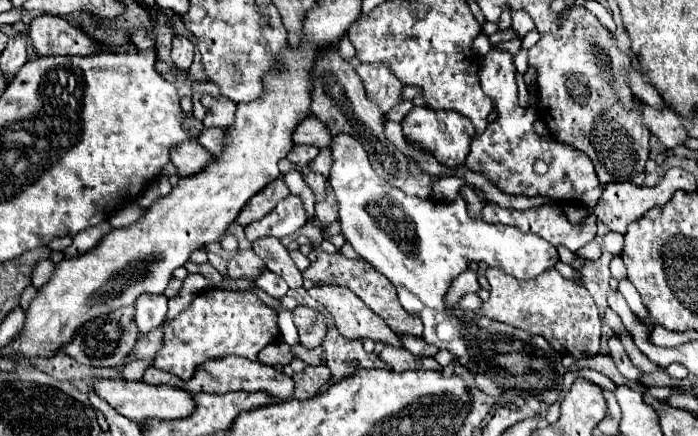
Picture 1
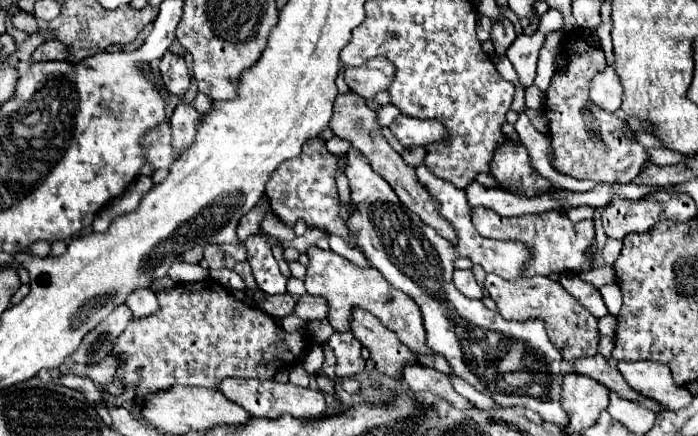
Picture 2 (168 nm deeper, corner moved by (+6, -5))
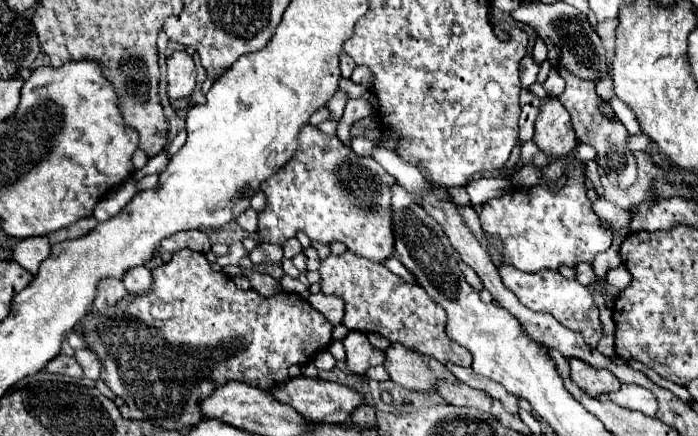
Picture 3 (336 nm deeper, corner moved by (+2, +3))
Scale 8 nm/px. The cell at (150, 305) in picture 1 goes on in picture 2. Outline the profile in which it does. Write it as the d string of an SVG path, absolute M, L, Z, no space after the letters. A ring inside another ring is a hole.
M140 289L132 291L132 295L126 299L126 305L132 309L134 317L146 317L158 309L158 299L152 289Z

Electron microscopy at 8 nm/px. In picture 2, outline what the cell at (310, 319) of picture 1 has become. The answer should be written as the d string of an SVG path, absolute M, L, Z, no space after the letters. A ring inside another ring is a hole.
M284 293L284 295L266 295L260 301L252 299L252 303L256 307L260 307L262 311L274 315L274 317L286 317L286 315L294 313L294 305L296 305L292 295L288 295L288 293Z

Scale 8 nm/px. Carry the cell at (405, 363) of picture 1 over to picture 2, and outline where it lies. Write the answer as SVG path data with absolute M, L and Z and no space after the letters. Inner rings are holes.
M406 367L406 369L408 369L408 373L404 373L404 381L408 383L408 387L414 393L432 391L440 399L454 403L454 407L474 407L468 399L458 395L454 391L450 379L442 373L438 373L436 369L428 369L428 367Z

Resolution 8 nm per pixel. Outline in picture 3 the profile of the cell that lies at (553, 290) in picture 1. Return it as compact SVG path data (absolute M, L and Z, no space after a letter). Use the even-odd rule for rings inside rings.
M502 265L498 267L498 273L500 273L502 283L520 299L522 305L526 305L532 311L544 311L544 313L554 315L554 319L558 319L564 327L582 333L584 341L590 347L598 345L598 339L602 337L604 331L598 319L598 307L588 287L580 285L578 281L570 281L562 277L558 271L550 271L550 269L542 269L538 273L524 273L512 265Z

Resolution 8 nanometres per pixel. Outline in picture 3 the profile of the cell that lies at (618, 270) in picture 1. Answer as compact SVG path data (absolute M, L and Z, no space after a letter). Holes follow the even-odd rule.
M620 265L620 267L616 267L616 269L612 269L612 271L608 271L608 275L606 275L606 281L608 281L608 285L612 285L612 287L616 287L618 291L622 291L624 287L628 287L630 285L630 275L628 275L628 271Z

